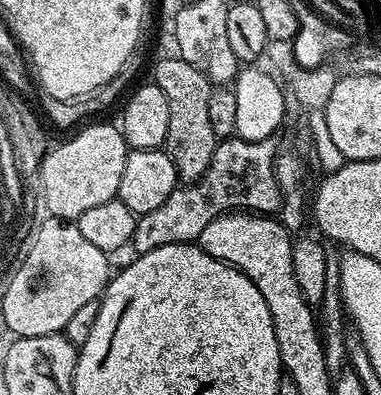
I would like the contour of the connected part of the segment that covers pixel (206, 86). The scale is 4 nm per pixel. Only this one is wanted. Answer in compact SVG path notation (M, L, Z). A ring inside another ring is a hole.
M158 57L153 66L152 85L157 86L163 96L167 96L167 108L171 108L171 117L167 123L167 136L165 137L164 151L171 156L171 160L177 169L177 177L182 183L188 184L197 182L203 176L203 172L209 170L211 156L215 152L219 139L215 136L215 128L211 128L211 116L207 109L207 104L211 100L215 86L210 82L195 64L187 64L187 60L180 57L165 59Z

